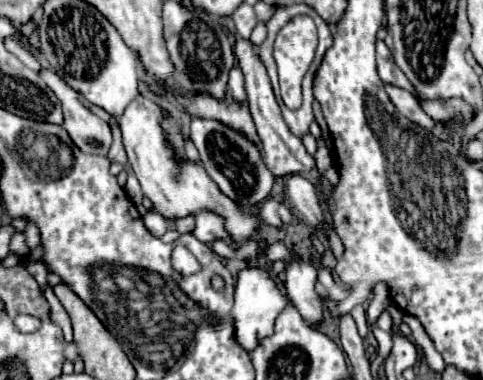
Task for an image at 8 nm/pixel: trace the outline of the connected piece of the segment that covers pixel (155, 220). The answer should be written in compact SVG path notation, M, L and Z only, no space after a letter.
M146 212L144 214L144 226L154 234L154 236L162 236L166 230L168 230L168 220L162 216L162 214L158 214L158 212Z

